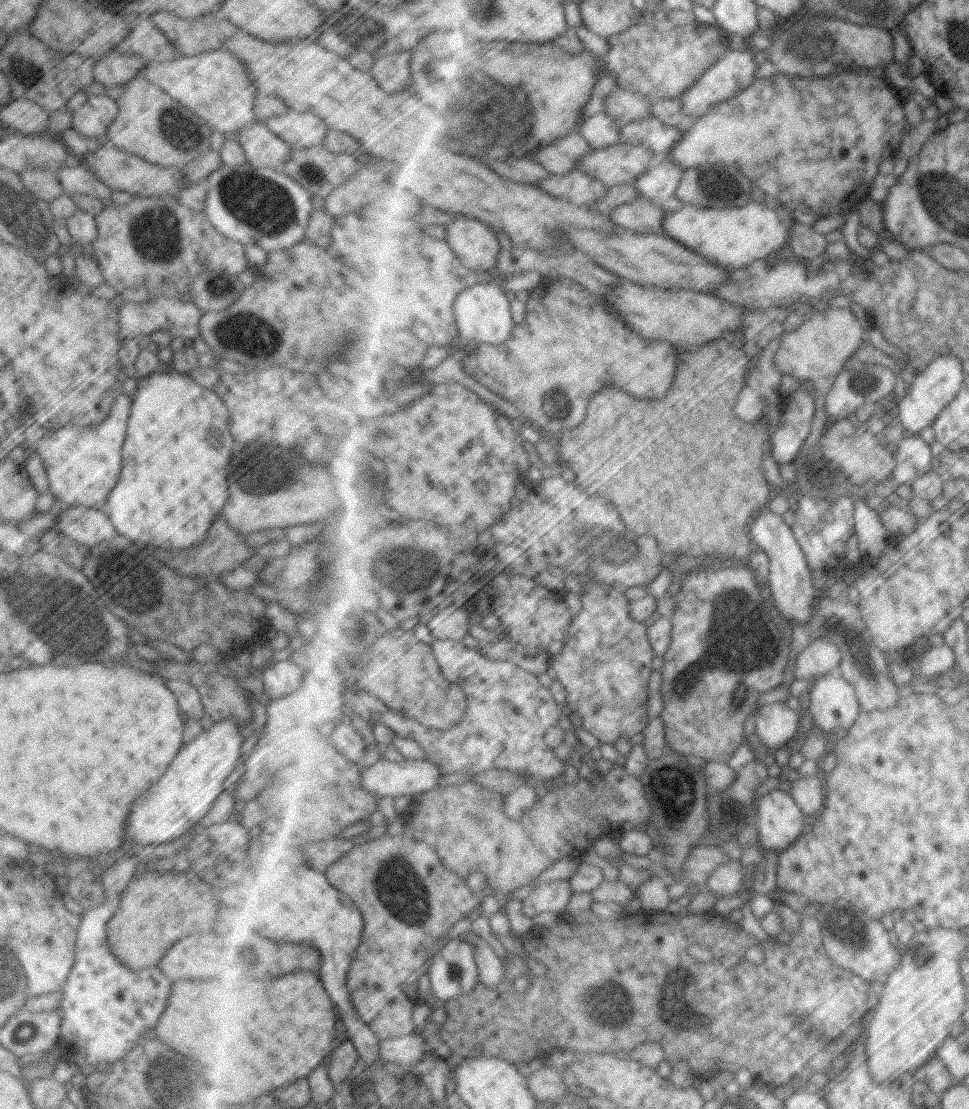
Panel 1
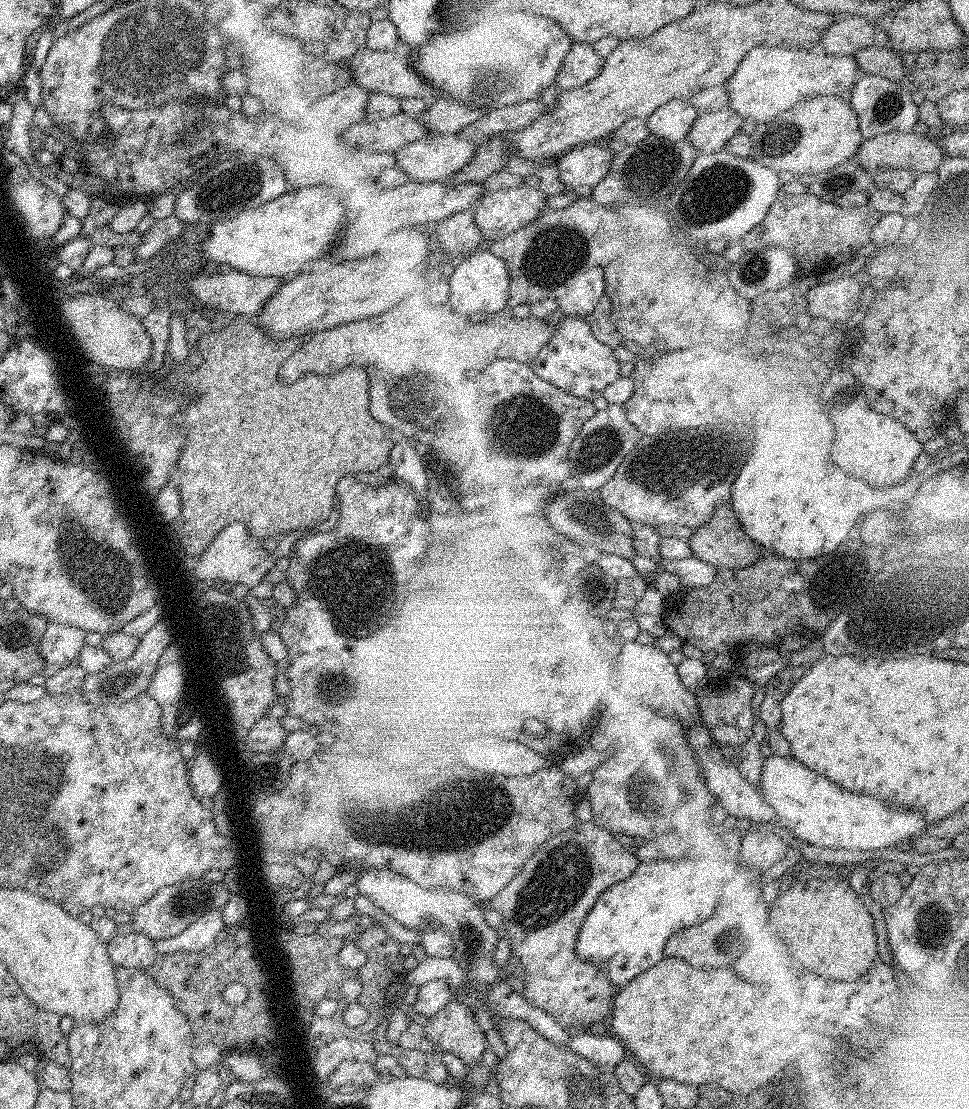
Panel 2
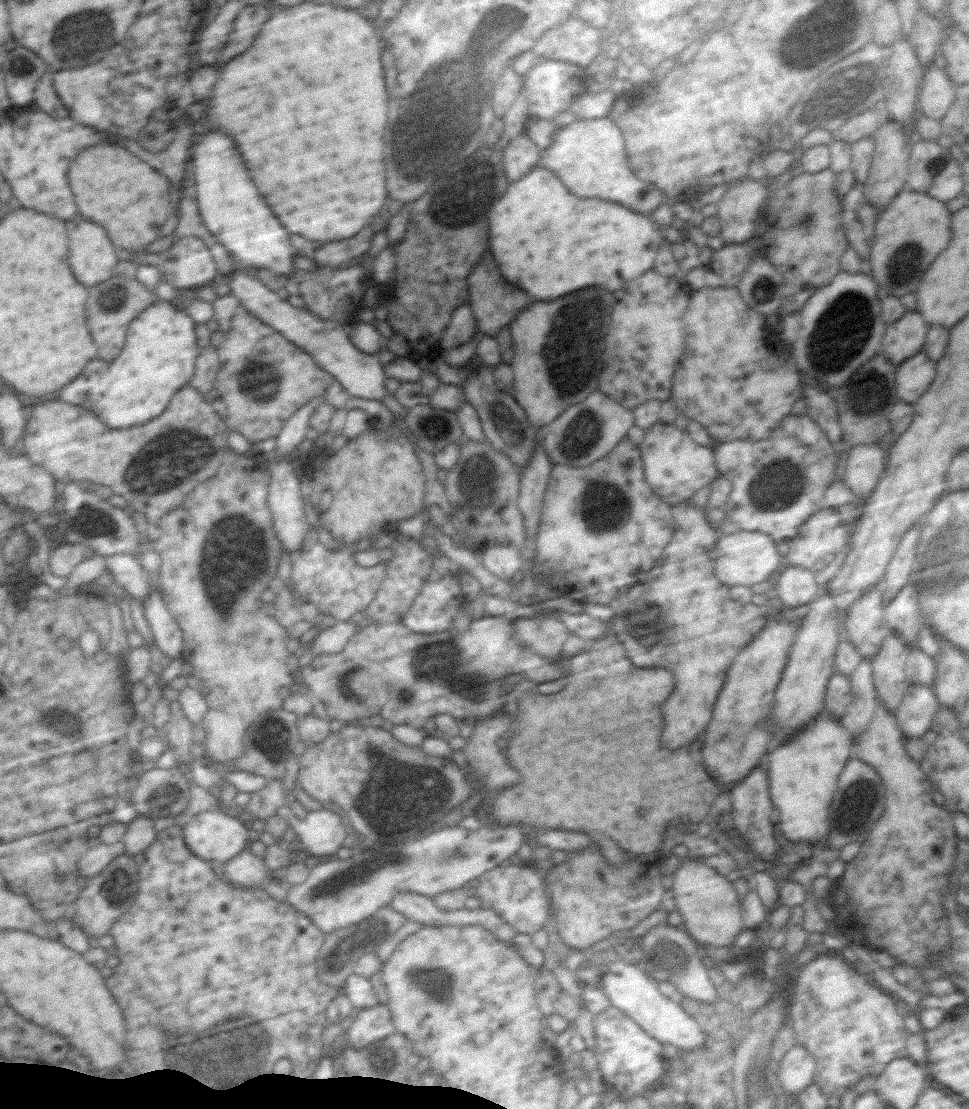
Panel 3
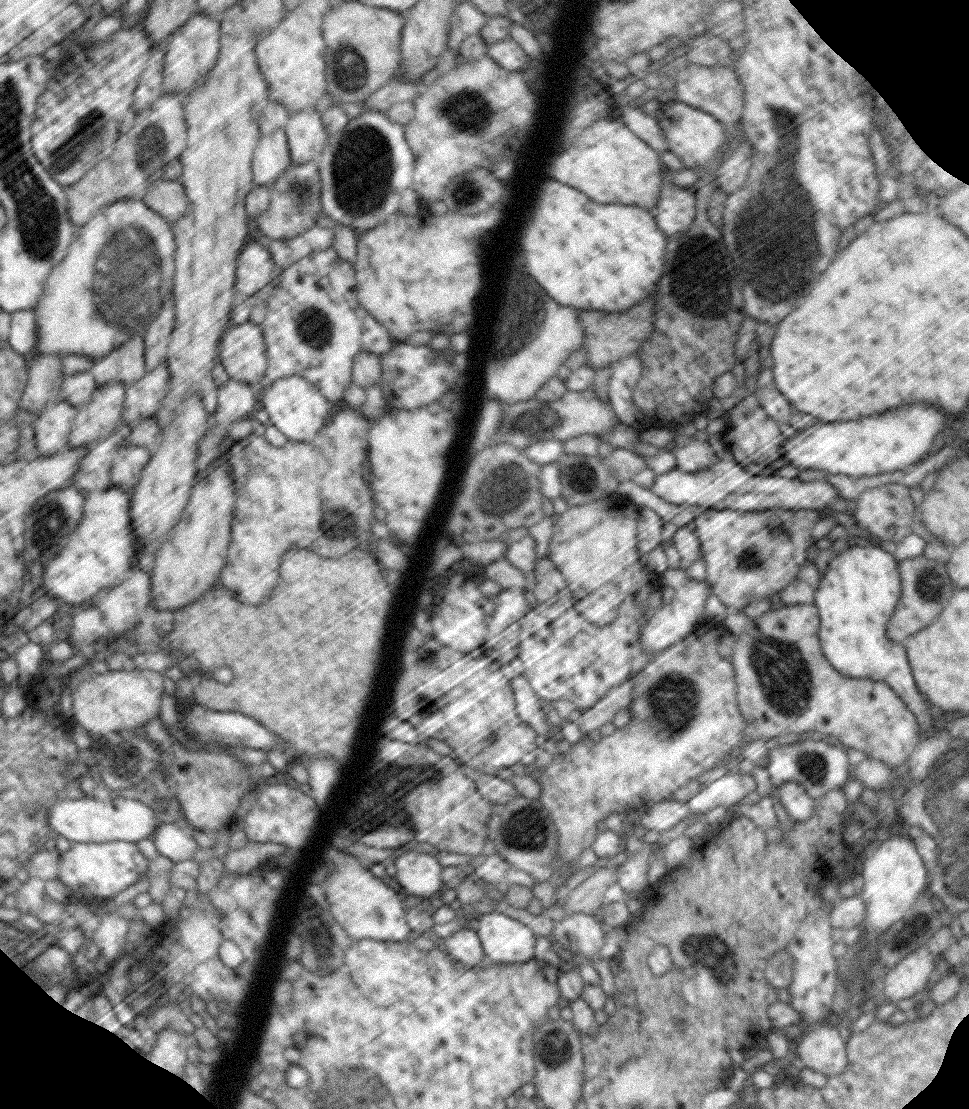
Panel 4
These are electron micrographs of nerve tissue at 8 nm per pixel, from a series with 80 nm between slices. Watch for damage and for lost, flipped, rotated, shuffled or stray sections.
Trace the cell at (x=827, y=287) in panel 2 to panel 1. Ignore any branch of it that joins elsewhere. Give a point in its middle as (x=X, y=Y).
(x=180, y=319)

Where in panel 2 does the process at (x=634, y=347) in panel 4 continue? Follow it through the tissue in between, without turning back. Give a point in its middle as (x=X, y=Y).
(x=722, y=542)

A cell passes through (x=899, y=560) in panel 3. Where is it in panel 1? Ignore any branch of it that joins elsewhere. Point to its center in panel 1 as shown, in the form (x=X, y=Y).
(x=526, y=171)

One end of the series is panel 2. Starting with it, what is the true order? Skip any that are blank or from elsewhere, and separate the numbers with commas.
2, 3, 4, 1

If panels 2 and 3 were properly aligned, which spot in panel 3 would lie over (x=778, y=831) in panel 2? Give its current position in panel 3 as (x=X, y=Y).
(x=212, y=241)

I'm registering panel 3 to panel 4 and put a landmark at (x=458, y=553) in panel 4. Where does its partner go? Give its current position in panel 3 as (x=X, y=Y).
(x=473, y=558)

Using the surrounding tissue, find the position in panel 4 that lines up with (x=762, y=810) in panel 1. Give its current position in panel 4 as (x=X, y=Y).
(x=504, y=921)

